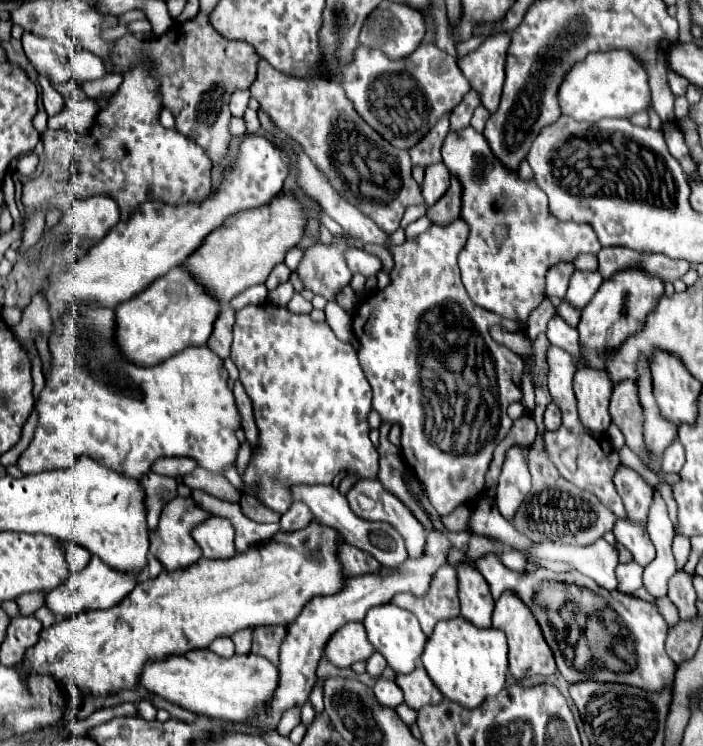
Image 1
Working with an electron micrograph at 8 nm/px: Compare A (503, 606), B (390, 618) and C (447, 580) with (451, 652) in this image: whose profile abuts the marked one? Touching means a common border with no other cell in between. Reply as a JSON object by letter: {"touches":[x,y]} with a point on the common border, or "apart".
{"A":{"touches":[506,643]},"B":{"touches":[422,650]},"C":{"touches":[442,620]}}

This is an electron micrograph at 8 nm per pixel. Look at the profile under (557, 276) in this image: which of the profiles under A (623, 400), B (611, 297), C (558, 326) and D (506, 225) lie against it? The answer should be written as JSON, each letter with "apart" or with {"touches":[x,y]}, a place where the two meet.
{"A":"apart","B":"apart","C":"apart","D":{"touches":[557,262]}}

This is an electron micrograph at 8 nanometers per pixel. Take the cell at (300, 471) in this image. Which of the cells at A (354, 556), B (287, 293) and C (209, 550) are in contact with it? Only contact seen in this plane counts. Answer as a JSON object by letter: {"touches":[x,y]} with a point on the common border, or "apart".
{"A":"apart","B":{"touches":[275,304]},"C":"apart"}

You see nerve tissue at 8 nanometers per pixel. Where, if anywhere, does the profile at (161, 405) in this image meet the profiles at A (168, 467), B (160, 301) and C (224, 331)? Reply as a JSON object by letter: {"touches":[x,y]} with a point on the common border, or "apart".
{"A":{"touches":[174,456]},"B":{"touches":[131,359]},"C":{"touches":[214,352]}}

